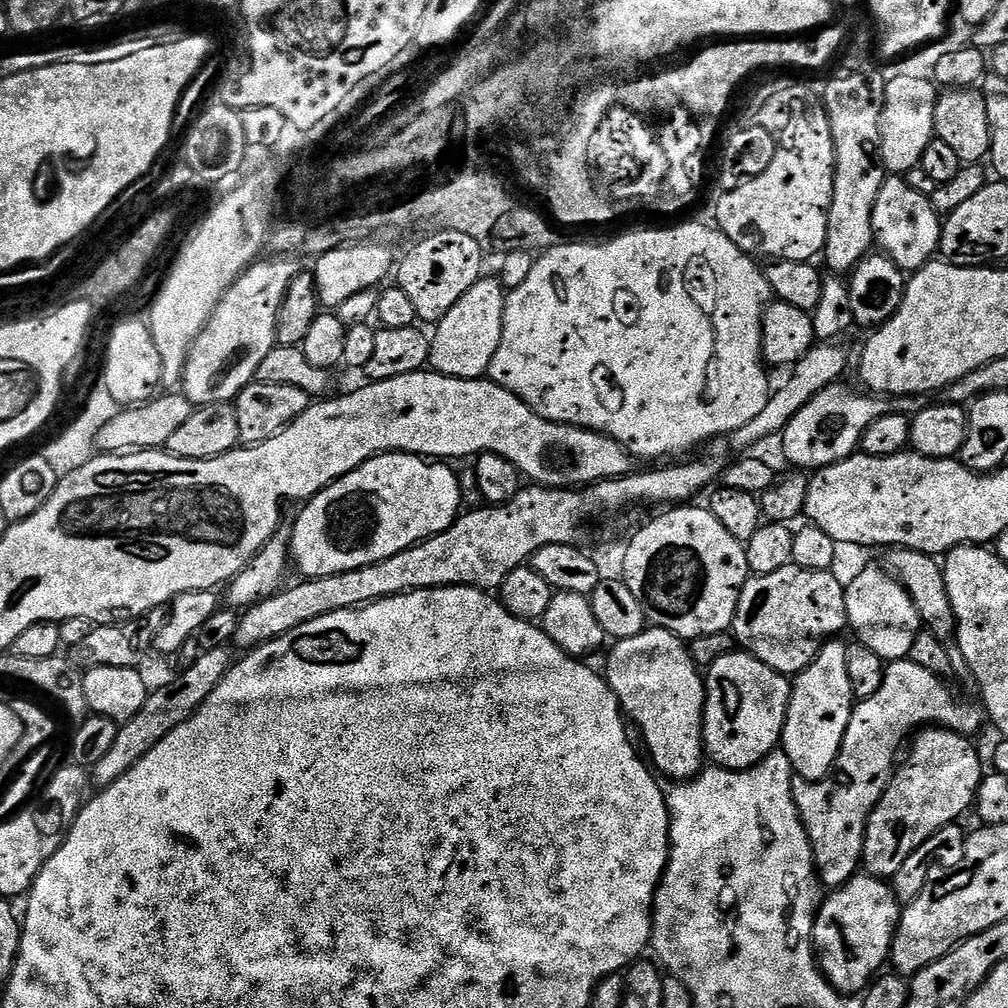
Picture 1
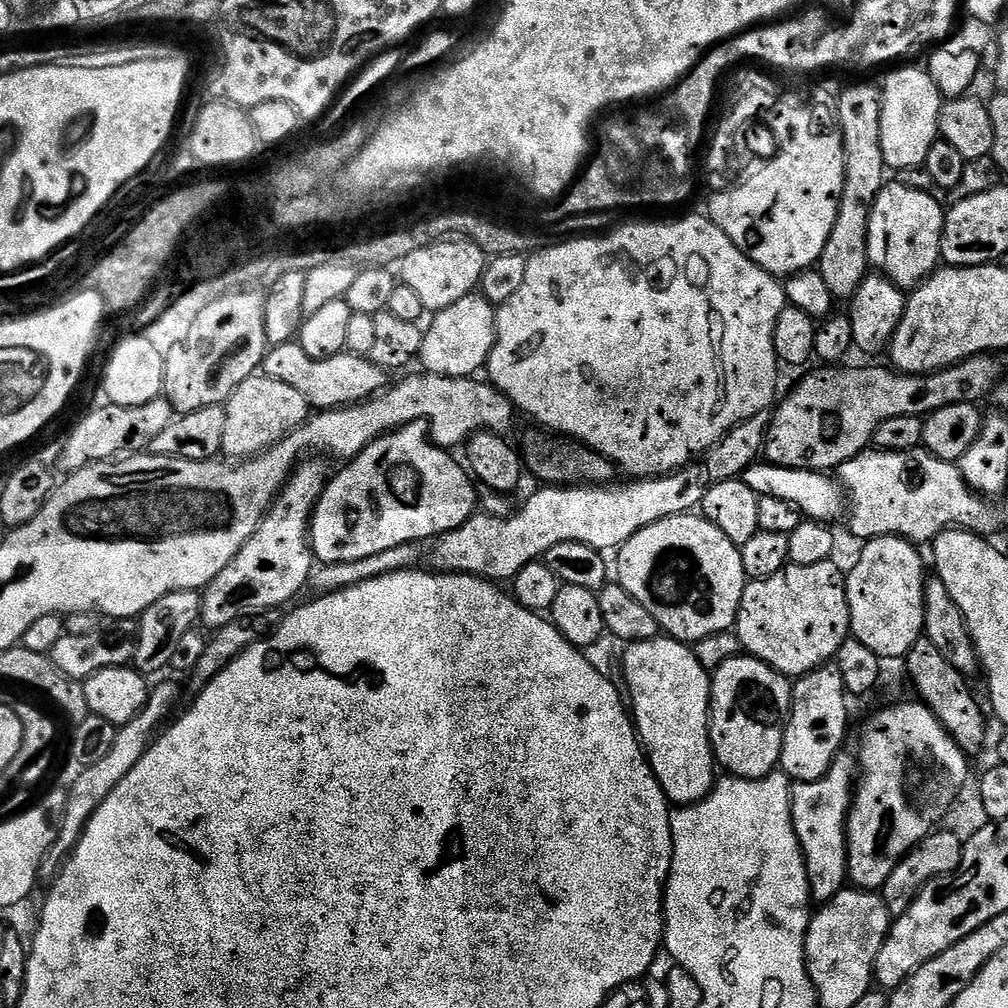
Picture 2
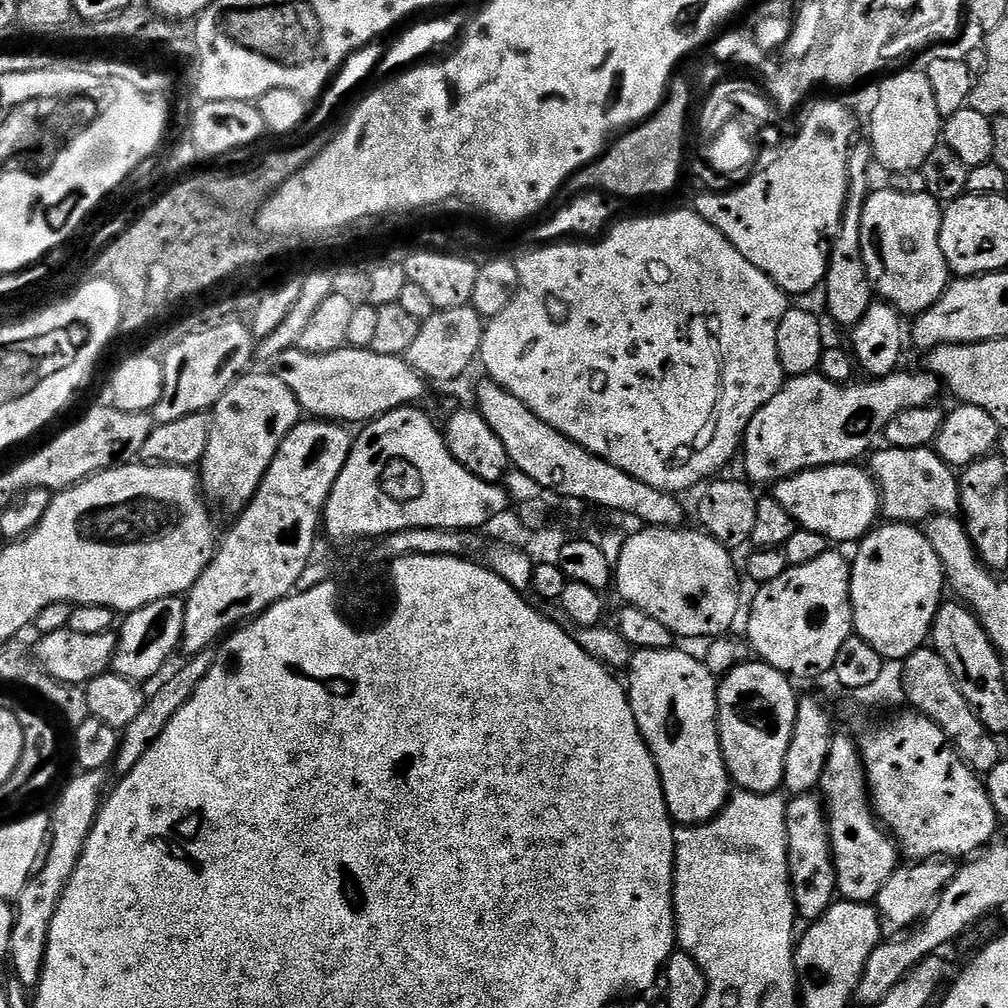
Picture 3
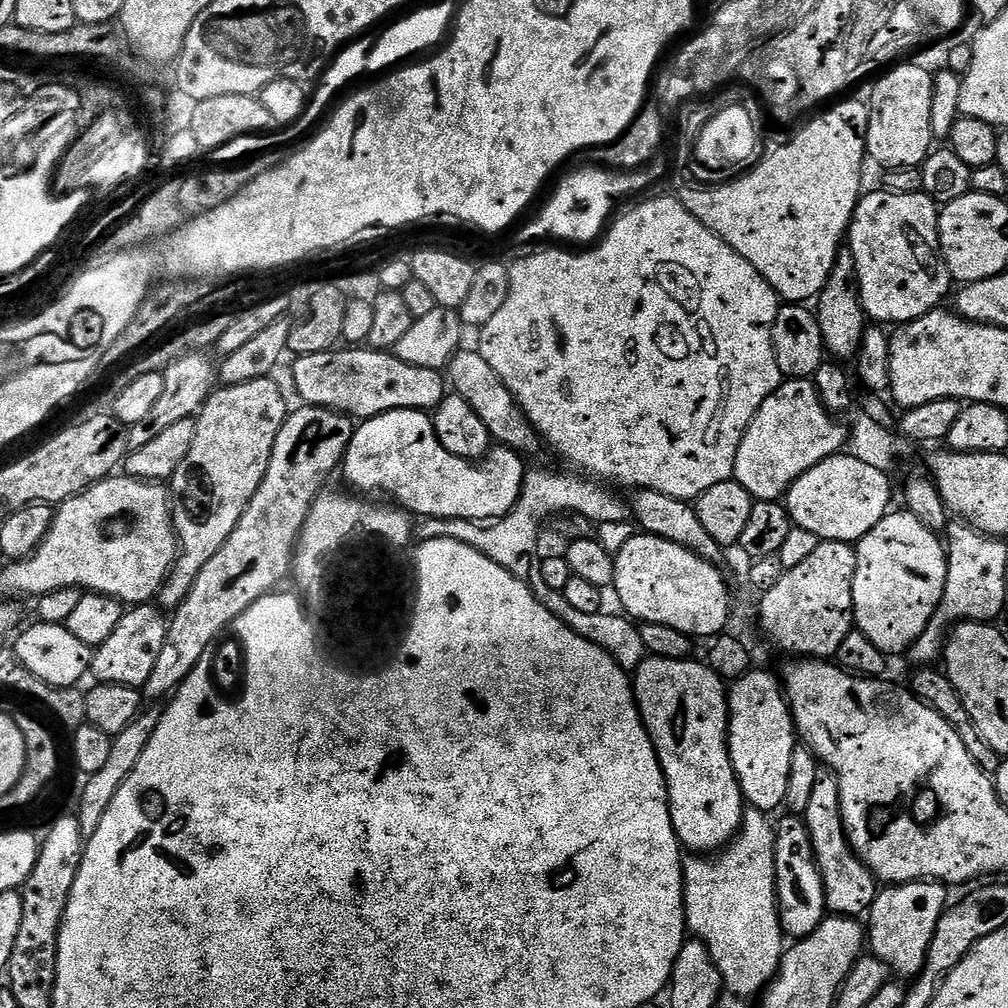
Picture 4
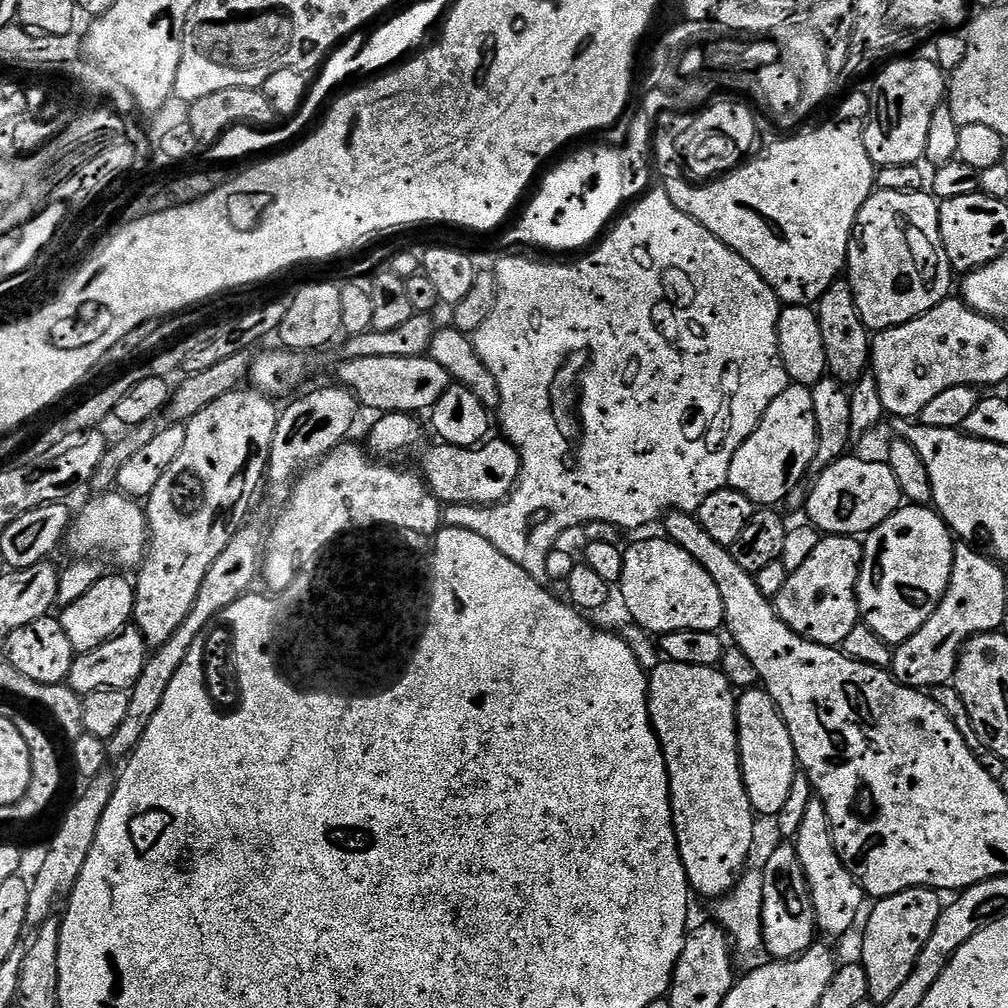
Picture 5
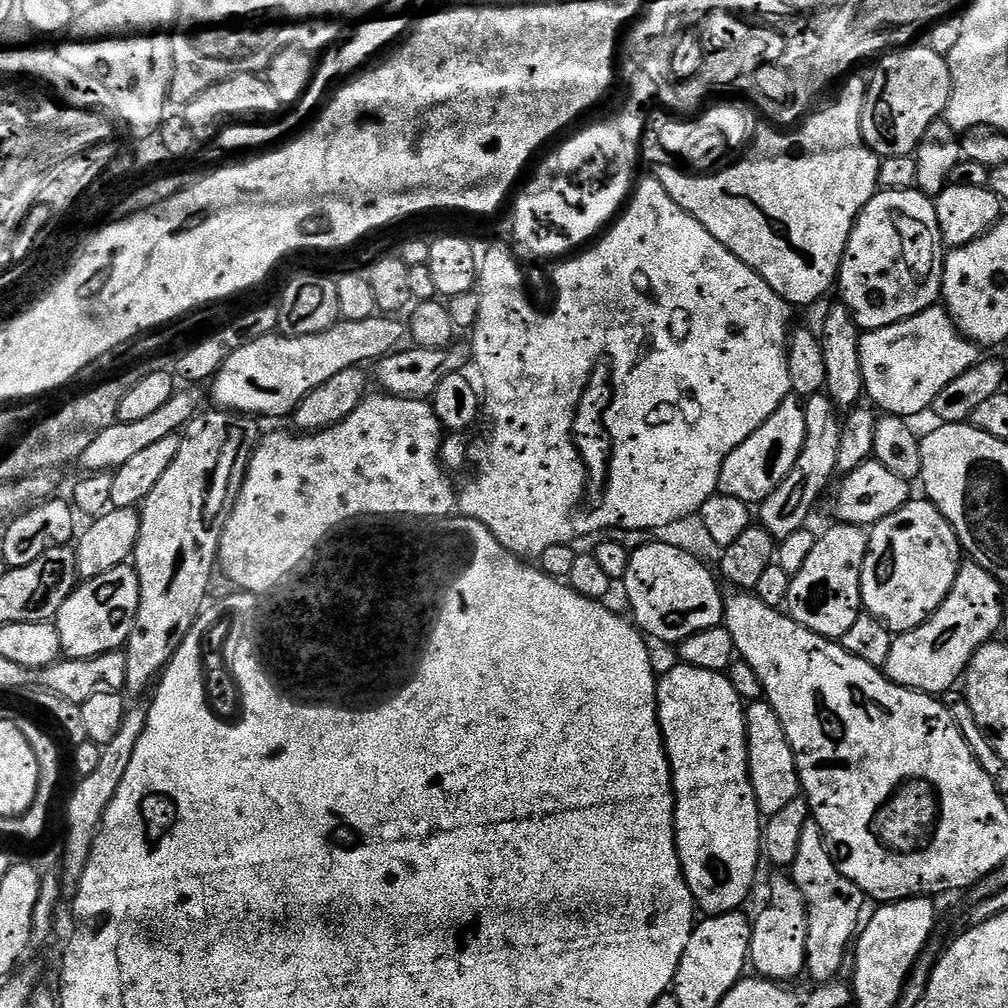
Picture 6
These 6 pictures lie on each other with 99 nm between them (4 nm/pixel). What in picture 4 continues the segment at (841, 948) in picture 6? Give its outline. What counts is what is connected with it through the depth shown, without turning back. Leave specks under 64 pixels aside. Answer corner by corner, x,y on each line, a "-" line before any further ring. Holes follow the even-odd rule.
822,770
818,774
818,782
814,782
810,802
802,815
806,830
810,830
810,842
816,865
822,874
827,911
837,916
863,917
876,901
878,881
876,875
858,859
856,851
848,841
848,835
844,833
838,782
832,771

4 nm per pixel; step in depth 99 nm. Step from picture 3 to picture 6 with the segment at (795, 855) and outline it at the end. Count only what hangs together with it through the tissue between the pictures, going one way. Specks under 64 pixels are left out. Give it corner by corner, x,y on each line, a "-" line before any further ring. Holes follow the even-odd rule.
780,874
768,892
768,901
765,902
764,909
752,920
752,937
748,955
755,975
777,982
792,982
788,980
794,979
795,976
803,977
808,962
806,958
807,929
808,915
802,894
793,880
787,875

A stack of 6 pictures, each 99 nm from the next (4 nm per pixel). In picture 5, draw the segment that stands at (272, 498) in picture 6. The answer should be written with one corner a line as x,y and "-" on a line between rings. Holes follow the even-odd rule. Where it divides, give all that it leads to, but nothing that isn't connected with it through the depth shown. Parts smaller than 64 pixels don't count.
352,443
339,444
329,456
313,464
291,485
287,493
288,505
273,522
272,533
269,536
267,533
266,536
266,576
268,572
269,593
275,594
286,590
290,582
294,582
294,578
300,573
302,565
310,563
314,557
320,555
321,544
324,544
333,533
355,520
360,519
362,522
388,520
389,523
420,529
422,536
435,536
439,533
442,527
442,504
432,495
427,483
417,473
416,477
414,473
407,472
404,468
391,468
388,462
377,462
363,447
360,449
358,445

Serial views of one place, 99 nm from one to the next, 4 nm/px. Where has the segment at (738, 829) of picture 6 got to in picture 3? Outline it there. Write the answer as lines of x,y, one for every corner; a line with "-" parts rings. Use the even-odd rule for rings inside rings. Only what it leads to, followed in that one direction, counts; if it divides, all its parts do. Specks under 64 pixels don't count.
675,647
667,648
666,650
636,650
631,653
631,664
626,669
626,687
628,689
628,701
634,710
634,722
638,722
638,730
642,734
642,738
646,742
646,746
650,750
650,754
654,758
654,762
658,766
658,774
662,782
662,790
666,798
666,806
671,814
673,821
677,825
687,826
690,824
705,824
708,820
713,820
718,813
724,809
730,795
730,777
726,770
726,762
722,754
722,746
720,745
720,727
716,721
718,714
718,698
716,690
718,687
717,677
710,674
710,670
706,667
703,659
691,656
688,652
676,652

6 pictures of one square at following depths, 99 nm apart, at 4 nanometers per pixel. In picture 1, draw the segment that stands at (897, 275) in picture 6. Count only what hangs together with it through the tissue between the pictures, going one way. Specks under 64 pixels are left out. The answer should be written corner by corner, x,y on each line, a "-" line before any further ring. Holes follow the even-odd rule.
892,174
878,190
878,202
874,202
874,240
879,251
911,274
924,267
937,255
940,246
942,218
934,210
931,199
907,184
907,179

